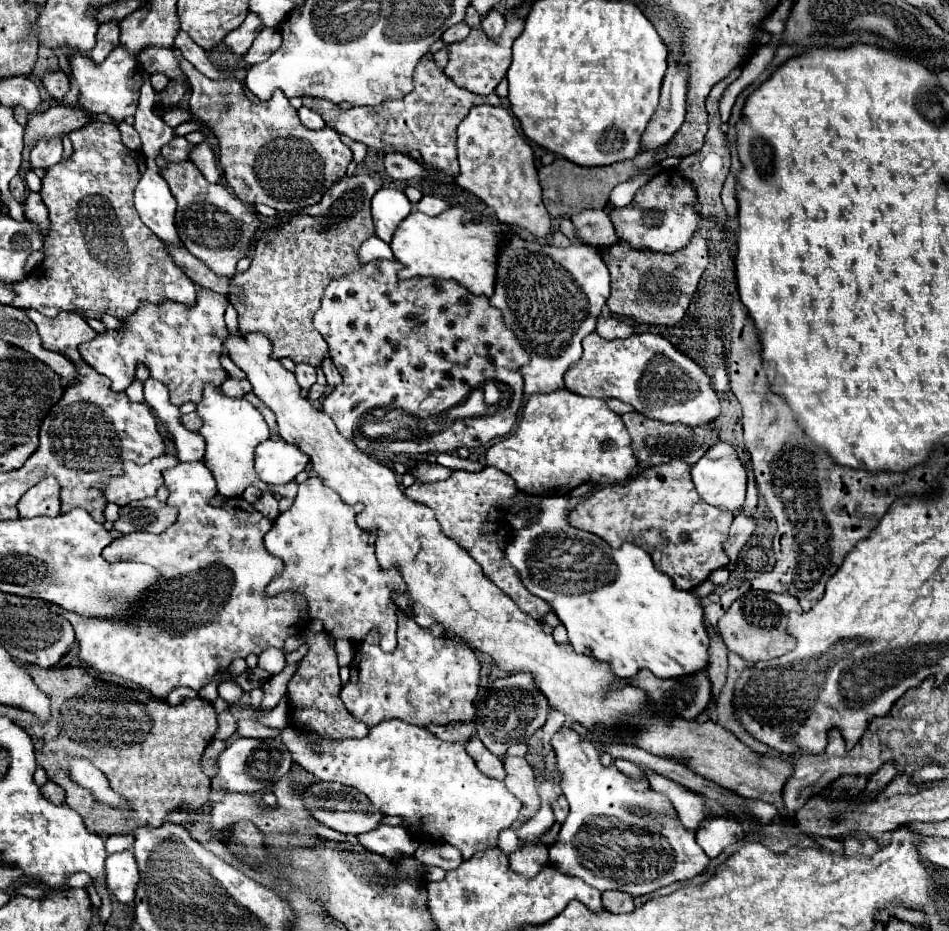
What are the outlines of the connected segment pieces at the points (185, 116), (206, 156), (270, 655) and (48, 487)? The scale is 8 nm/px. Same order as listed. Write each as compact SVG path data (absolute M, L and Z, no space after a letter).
M171 109L171 111L163 113L163 121L173 129L179 126L179 123L189 121L189 119L191 119L191 115L187 111L181 111L181 109Z
M201 143L193 149L191 153L191 161L199 167L199 171L203 173L203 177L209 181L209 183L219 183L219 169L217 169L217 161L215 161L215 155L213 155L213 149L207 145L207 143Z
M265 649L261 655L259 655L259 661L257 661L257 667L267 671L269 675L279 675L283 669L285 669L285 655L281 649Z
M55 477L41 479L35 487L31 487L21 499L19 499L19 517L31 519L37 515L55 517L59 515L59 491L61 485L55 481Z

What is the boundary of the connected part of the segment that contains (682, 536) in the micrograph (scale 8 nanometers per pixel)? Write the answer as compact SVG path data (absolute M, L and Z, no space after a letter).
M683 461L643 469L627 483L603 487L581 499L569 513L569 521L577 529L599 535L611 547L621 547L625 541L639 545L651 555L655 569L669 575L677 589L695 589L715 569L729 565L721 541L727 539L733 515L705 503L689 471L691 467Z

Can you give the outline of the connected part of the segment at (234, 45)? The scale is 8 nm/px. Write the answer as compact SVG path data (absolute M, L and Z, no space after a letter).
M249 13L247 19L223 39L223 43L225 43L227 47L231 47L237 55L245 55L245 53L249 51L251 43L255 41L255 37L261 33L263 27L265 27L265 25L263 25L261 17L255 15L255 13Z

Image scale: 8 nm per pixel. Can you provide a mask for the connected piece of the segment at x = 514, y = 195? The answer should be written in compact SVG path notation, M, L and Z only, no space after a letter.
M477 105L457 127L457 153L461 173L455 183L479 197L499 221L545 239L551 231L551 217L541 199L533 151L519 135L511 113L503 107Z

